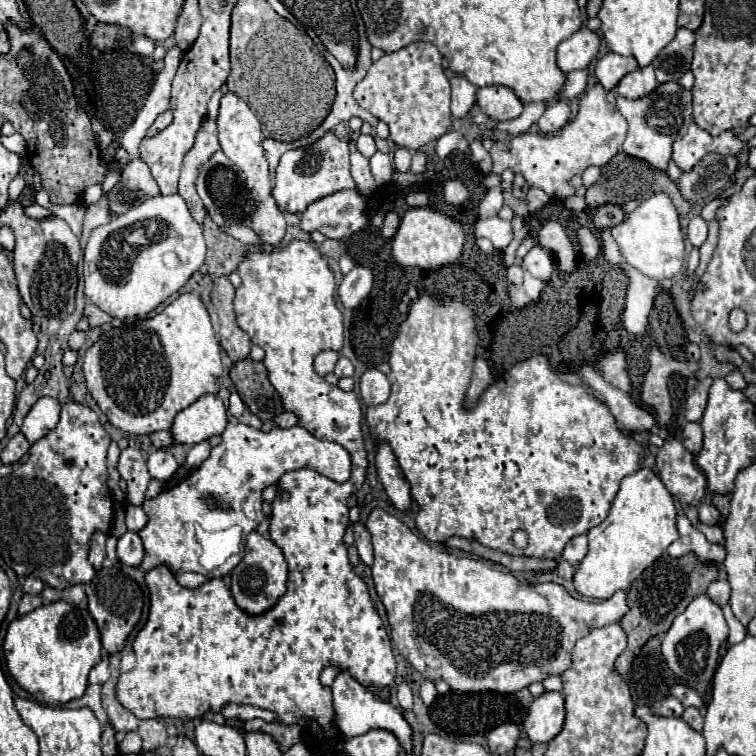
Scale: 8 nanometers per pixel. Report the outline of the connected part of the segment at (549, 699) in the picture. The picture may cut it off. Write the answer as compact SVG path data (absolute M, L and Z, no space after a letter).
M542 693L532 701L522 723L532 743L552 741L564 725L564 699L560 693Z

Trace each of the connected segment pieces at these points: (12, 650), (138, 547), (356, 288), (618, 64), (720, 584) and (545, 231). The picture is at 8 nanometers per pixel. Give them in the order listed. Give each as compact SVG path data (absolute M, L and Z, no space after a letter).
M54 601L10 623L4 639L4 657L10 675L36 701L66 705L84 695L88 673L102 659L102 643L98 627L86 609Z
M126 531L120 539L118 539L118 559L124 565L130 567L138 567L142 563L144 557L144 547L142 547L142 539L138 537L138 533L134 531Z
M356 265L342 281L342 287L338 287L338 295L344 307L354 309L362 303L362 299L366 299L370 295L374 287L374 275L368 267L364 265Z
M606 53L602 59L598 59L598 63L594 67L594 75L606 91L612 91L624 75L628 75L636 69L638 69L636 59L622 57L616 53Z
M724 577L712 581L712 583L708 585L706 595L708 595L716 605L724 607L724 605L728 603L728 599L730 599L730 587L728 587L728 581L726 581Z
M548 221L540 231L538 231L538 243L548 249L556 257L556 265L570 273L574 263L576 263L576 251L566 235L566 229L558 221Z

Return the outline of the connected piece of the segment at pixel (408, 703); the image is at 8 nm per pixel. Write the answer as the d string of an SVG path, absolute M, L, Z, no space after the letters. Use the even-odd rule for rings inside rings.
M400 684L397 688L397 698L400 709L409 711L413 707L413 692L407 684Z

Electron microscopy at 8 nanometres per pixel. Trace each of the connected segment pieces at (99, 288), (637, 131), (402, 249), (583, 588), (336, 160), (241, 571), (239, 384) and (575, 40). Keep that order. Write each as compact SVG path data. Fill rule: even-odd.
M178 193L166 197L156 195L132 207L128 213L112 217L106 225L90 233L88 245L84 249L84 295L110 317L146 317L186 285L186 281L204 263L204 255L206 245L202 227L192 219L184 199Z
M664 83L642 99L632 101L618 95L616 105L622 117L628 121L628 135L622 145L622 151L630 157L644 159L656 169L664 171L672 155L674 139L680 139L680 135L684 135L692 121L692 93L682 89L678 83Z
M429 207L411 208L402 216L392 239L392 255L402 267L438 269L442 265L454 263L462 255L464 241L466 241L466 233L462 225L456 223L450 215L444 215Z
M640 469L620 483L620 491L612 501L608 517L588 531L588 553L574 573L574 589L596 601L610 599L616 591L630 587L648 565L652 565L678 539L674 499L650 469Z
M326 131L324 137L318 139L316 143L286 151L280 157L280 163L276 167L272 197L276 199L282 211L302 213L308 207L308 203L314 203L316 199L322 199L342 189L356 189L356 183L350 175L348 141L338 139L334 131Z
M252 531L252 535L246 539L246 555L232 571L230 591L236 605L248 615L264 615L286 593L286 573L288 569L282 551L270 539Z
M242 359L242 361L234 363L230 377L236 387L236 393L246 403L246 409L252 411L254 415L258 415L264 423L272 421L274 415L282 413L280 397L278 397L276 389L270 385L268 371L260 361L258 361L258 365L252 359ZM256 367L258 367L258 375L256 375Z
M586 27L576 31L570 39L562 41L558 45L556 53L556 63L564 73L576 71L576 69L586 69L592 59L596 59L600 47L600 37Z

